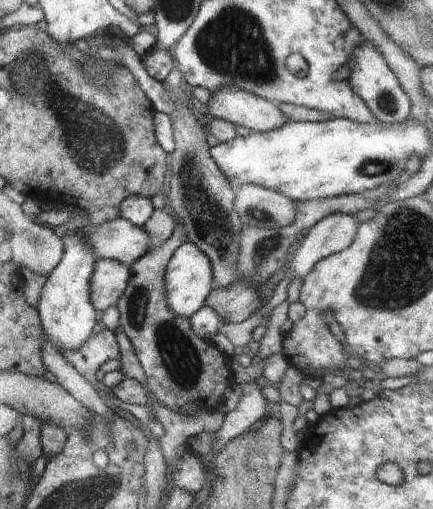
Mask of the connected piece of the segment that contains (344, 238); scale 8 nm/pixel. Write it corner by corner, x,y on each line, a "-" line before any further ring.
337,212
325,216
308,230
308,235
292,251
289,272
304,278
324,257
347,249
356,238
359,222
352,213

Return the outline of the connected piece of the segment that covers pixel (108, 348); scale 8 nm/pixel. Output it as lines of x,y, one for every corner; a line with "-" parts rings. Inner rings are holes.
104,330
89,340
80,351
60,351
64,358
90,383
96,387
96,372
106,360
121,358
120,341
116,333

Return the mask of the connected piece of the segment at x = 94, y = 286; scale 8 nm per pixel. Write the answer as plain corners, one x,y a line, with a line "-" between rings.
98,259
94,263
89,297
93,307
103,312
116,306
118,298
124,294
130,280
130,269
112,259

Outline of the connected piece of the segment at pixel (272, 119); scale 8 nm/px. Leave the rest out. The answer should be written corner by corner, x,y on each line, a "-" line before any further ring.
222,86
213,92
204,111
210,116
261,133
282,126
288,119
276,103
241,88
229,86

